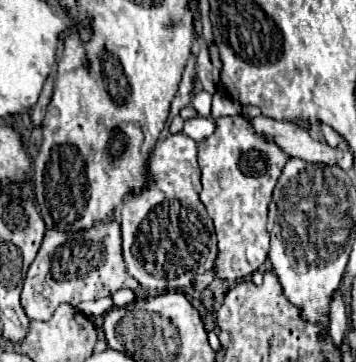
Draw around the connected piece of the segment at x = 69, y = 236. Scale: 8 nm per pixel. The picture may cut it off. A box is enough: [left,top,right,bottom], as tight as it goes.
[21,217,139,321]

